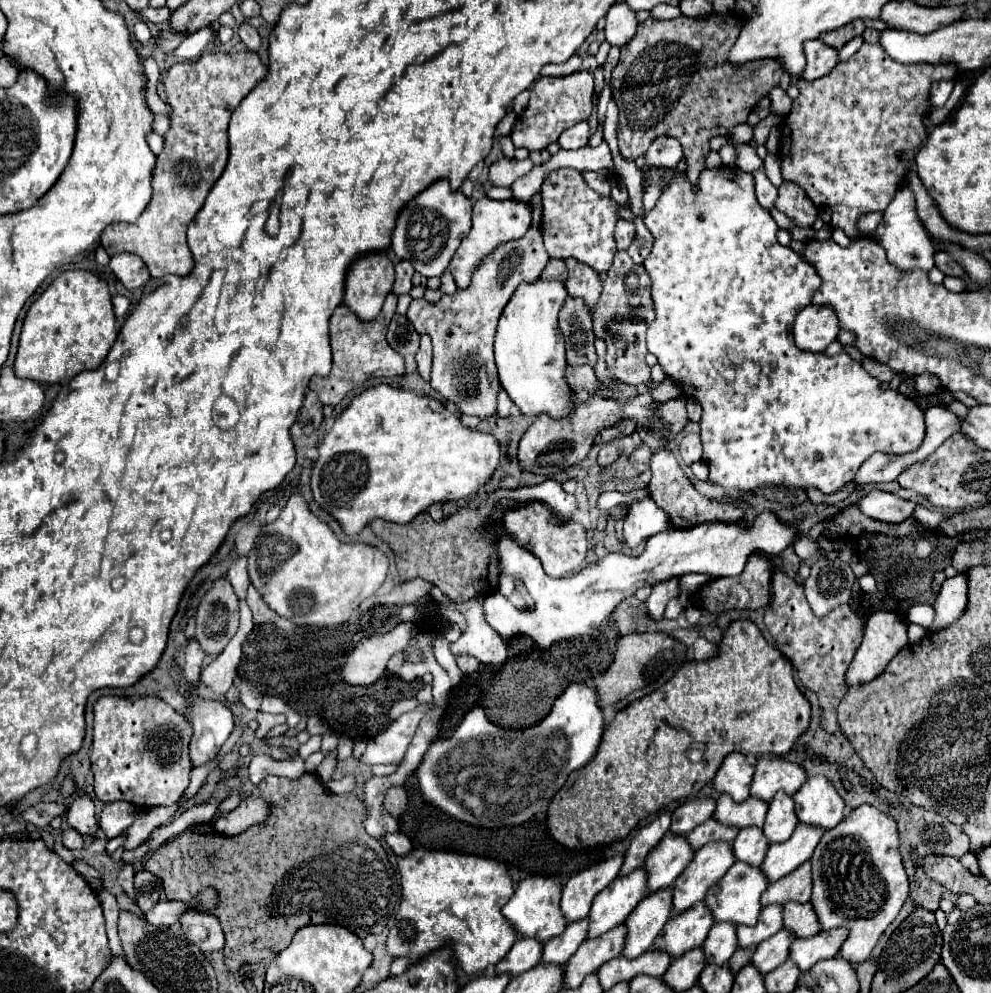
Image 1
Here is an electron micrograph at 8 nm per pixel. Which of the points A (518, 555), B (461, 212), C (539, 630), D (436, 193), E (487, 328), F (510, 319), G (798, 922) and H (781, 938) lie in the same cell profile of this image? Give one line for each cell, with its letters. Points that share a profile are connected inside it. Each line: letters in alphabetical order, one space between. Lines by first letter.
A C
B D
E
F
G
H

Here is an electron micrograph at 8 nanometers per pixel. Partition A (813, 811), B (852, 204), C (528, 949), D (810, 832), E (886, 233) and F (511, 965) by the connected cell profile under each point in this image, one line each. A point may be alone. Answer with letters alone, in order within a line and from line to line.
A
B
C F
D
E

